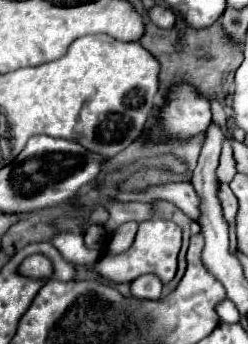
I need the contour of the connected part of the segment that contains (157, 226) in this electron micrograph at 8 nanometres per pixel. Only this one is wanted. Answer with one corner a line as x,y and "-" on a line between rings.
144,221
138,225
138,233
134,237
134,243
130,249
126,249
124,253
104,253
96,263
94,263
94,271
112,281
112,283
130,283
140,275
146,273
154,273
156,277
160,277
162,283
170,283
176,275
176,257
180,251
180,241
182,241
182,231
178,225
174,225
172,221

